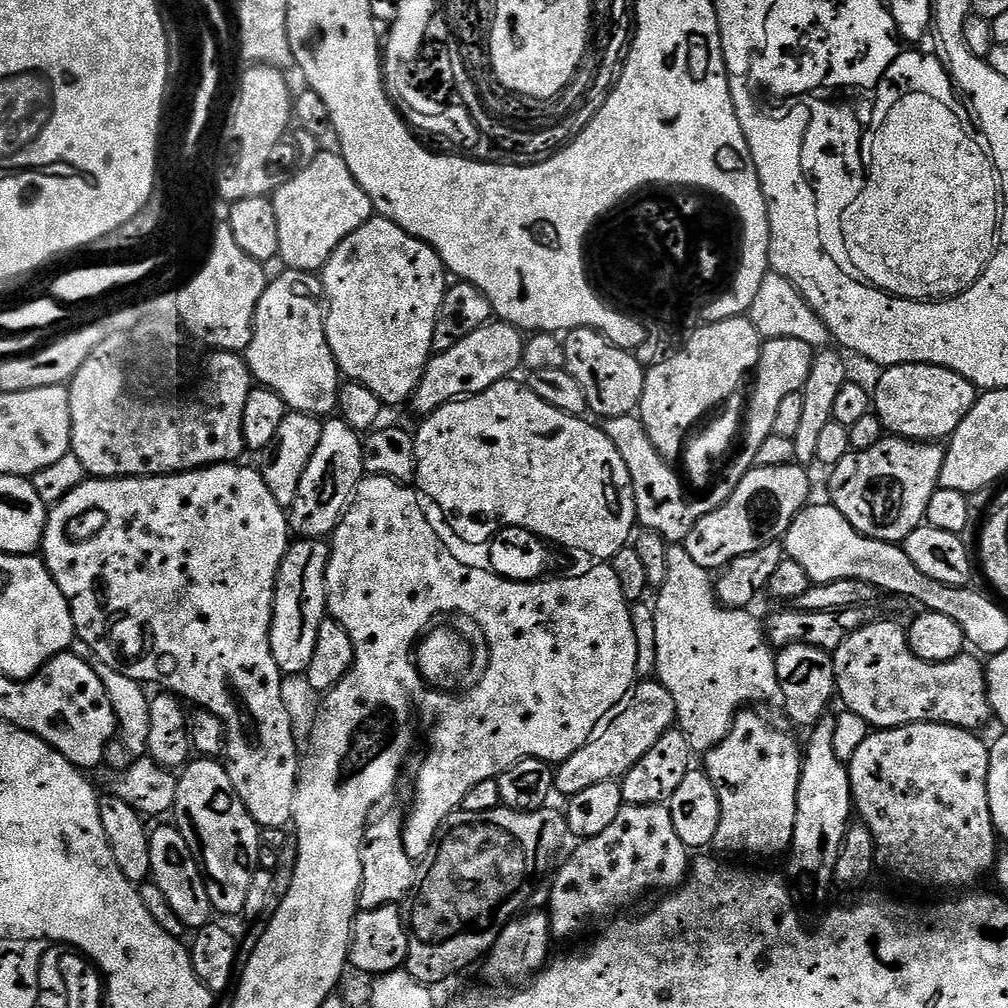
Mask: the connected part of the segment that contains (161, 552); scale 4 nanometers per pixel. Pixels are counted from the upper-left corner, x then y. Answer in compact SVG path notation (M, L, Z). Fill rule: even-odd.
M243 463L211 464L208 468L195 468L192 472L176 472L172 476L122 476L114 480L85 479L66 498L51 505L44 527L42 559L47 564L58 590L70 606L78 639L86 642L118 674L134 678L145 685L161 684L161 689L183 698L189 705L204 708L224 724L226 733L227 770L238 798L261 829L292 824L292 811L296 797L296 779L300 776L302 752L295 748L294 730L286 703L283 701L283 679L278 662L270 650L272 607L276 593L276 575L282 566L282 558L290 543L289 513L270 494L263 471L243 468Z

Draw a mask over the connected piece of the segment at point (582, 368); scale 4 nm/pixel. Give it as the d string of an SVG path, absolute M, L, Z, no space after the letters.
M573 328L563 337L563 342L566 350L564 367L572 375L574 382L582 386L582 394L586 394L588 412L591 415L609 420L633 415L639 409L646 369L629 349L612 344L595 328Z

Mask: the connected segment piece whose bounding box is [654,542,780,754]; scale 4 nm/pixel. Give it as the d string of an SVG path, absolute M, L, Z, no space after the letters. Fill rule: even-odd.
M676 542L671 545L666 554L666 582L662 582L662 586L655 593L654 599L654 638L656 639L656 670L655 679L659 680L662 686L666 686L666 690L670 690L670 698L674 698L674 706L676 707L676 724L678 730L686 738L686 742L692 747L693 753L707 754L711 748L716 746L722 738L726 738L726 734L732 728L732 720L736 717L736 713L741 711L751 700L776 700L780 687L778 686L778 678L776 677L776 657L771 644L766 642L764 635L763 623L758 619L755 620L751 616L751 611L743 608L725 608L720 603L720 599L716 597L716 586L714 576L711 571L702 566L698 566L698 562L694 562L694 558L690 558L690 554L686 554L683 543Z

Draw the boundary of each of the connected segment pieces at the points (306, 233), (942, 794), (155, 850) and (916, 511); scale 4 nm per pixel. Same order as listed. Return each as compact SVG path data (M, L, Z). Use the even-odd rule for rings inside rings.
M317 151L314 162L304 164L297 176L289 175L285 183L276 189L271 197L272 209L278 218L279 256L294 270L319 273L343 240L354 234L358 226L365 224L374 215L372 199L366 194L366 190L362 190L362 186L358 186L343 156L335 151L332 152Z
M907 724L901 728L881 728L879 730L873 731L866 738L866 742L862 742L862 746L858 746L858 754L854 754L854 758L848 764L848 777L852 783L852 803L854 805L854 812L857 817L865 824L865 826L870 830L870 834L874 838L876 843L876 855L878 857L879 863L884 864L893 872L896 876L901 876L904 880L909 880L912 884L933 884L936 888L960 888L956 890L968 890L973 887L972 884L975 880L980 880L984 875L991 873L993 871L994 865L996 863L996 858L998 855L998 837L996 834L996 827L992 821L992 815L990 814L990 798L988 797L988 753L990 751L989 745L987 743L983 744L979 740L977 733L975 731L969 730L967 728L955 728L952 724Z
M175 826L169 828L151 829L148 837L150 842L150 866L152 867L151 883L166 894L166 902L174 909L174 914L182 918L185 929L195 930L205 928L213 923L214 909L210 902L210 894L206 890L204 869L200 867L200 861L190 850L186 838L182 838L180 829Z
M885 435L878 446L861 452L851 451L831 469L830 503L863 536L900 544L925 523L926 506L930 506L930 498L940 487L944 454L945 449L936 442Z

